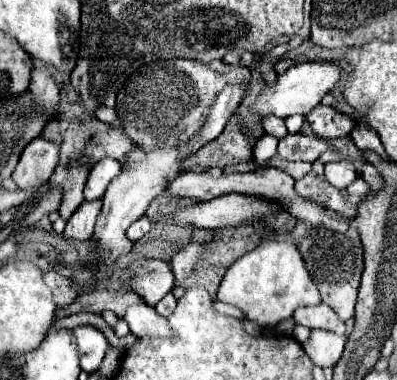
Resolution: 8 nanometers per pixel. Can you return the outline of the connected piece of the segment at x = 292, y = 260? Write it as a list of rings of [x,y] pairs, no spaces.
[[[263,241],[227,269],[217,299],[239,307],[247,319],[261,327],[273,327],[281,319],[291,317],[297,307],[317,305],[321,295],[295,241]]]

